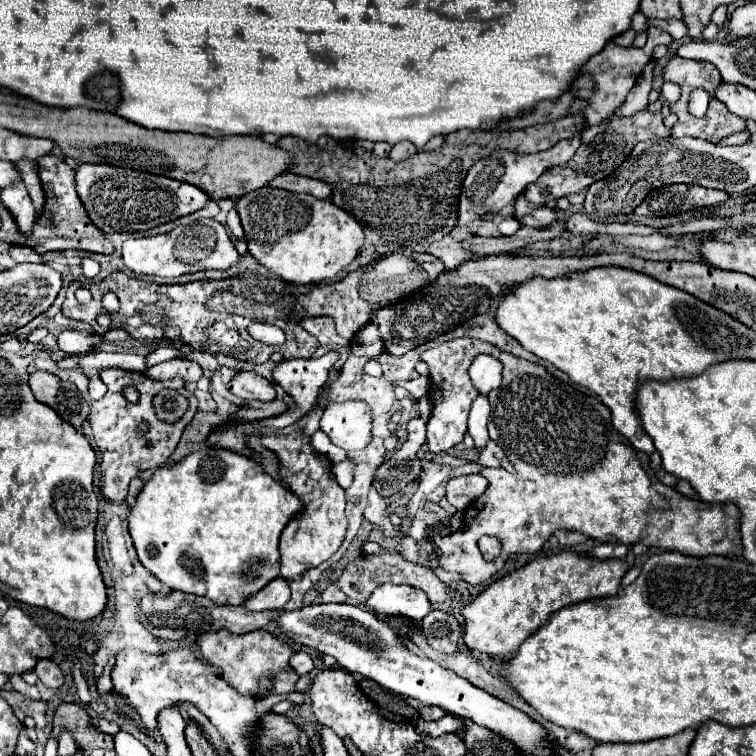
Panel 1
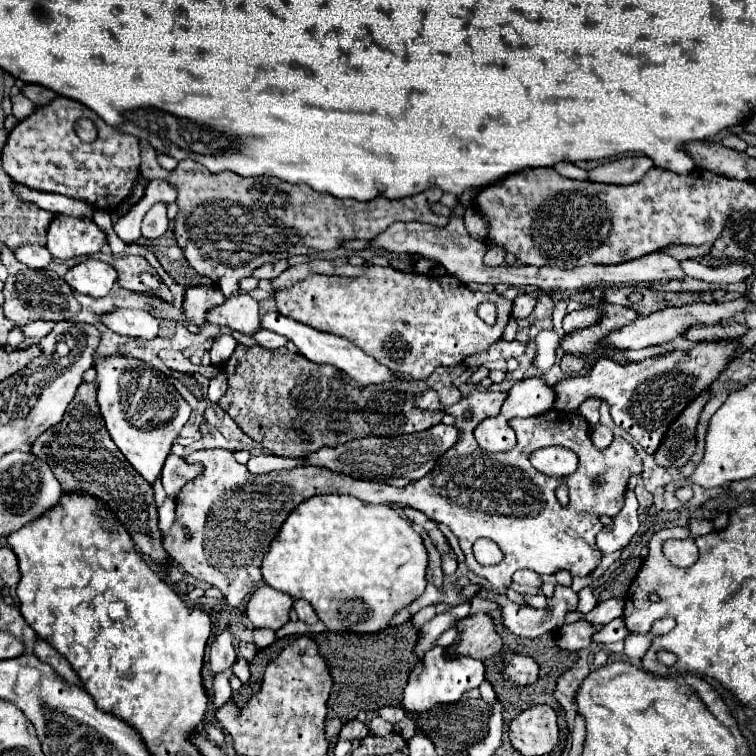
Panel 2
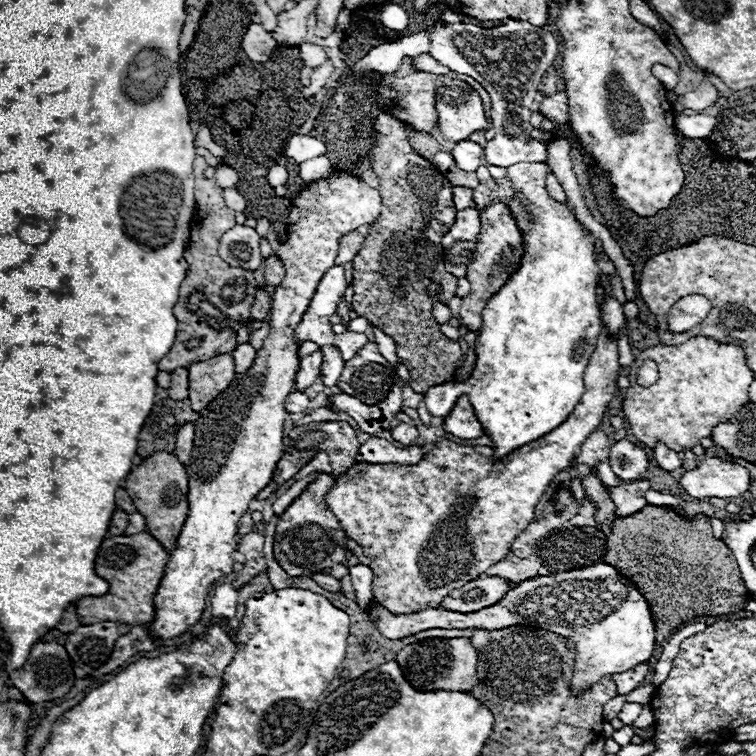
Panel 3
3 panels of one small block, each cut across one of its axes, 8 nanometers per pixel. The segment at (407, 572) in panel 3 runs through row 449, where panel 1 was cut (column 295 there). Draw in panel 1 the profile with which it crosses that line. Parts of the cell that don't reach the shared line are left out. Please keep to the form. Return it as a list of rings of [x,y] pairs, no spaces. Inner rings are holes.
[[[292,432],[286,436],[268,434],[262,438],[262,444],[278,454],[282,462],[280,474],[284,476],[288,488],[294,490],[294,494],[298,494],[298,498],[304,502],[304,512],[296,516],[280,536],[280,574],[286,580],[296,580],[310,568],[316,568],[324,560],[328,560],[342,544],[348,526],[344,516],[344,490],[336,484],[330,472],[330,462],[318,458],[308,436],[300,432]]]

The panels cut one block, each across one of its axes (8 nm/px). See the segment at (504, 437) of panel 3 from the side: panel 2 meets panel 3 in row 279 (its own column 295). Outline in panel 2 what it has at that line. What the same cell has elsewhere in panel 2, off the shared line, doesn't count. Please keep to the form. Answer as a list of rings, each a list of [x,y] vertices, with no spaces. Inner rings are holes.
[[[316,496],[310,500],[304,500],[284,522],[284,526],[280,528],[278,536],[272,540],[272,546],[268,550],[268,554],[264,556],[262,562],[262,578],[266,580],[266,584],[270,584],[272,588],[292,596],[294,600],[304,598],[312,604],[314,612],[318,614],[320,622],[326,624],[328,630],[334,632],[358,632],[358,634],[372,634],[372,632],[382,632],[388,630],[392,626],[392,618],[394,614],[398,614],[402,608],[406,608],[408,604],[412,604],[420,594],[424,594],[426,590],[426,566],[428,566],[428,552],[424,548],[424,542],[420,538],[418,532],[412,530],[412,522],[408,518],[402,518],[400,514],[394,512],[394,508],[384,506],[384,504],[366,504],[358,498],[352,496]]]

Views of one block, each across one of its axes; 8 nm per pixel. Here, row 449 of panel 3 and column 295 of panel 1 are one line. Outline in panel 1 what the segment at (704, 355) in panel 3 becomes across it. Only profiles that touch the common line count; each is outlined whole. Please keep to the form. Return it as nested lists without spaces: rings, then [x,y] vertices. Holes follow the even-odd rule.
[[[220,628],[220,630],[198,634],[196,644],[202,652],[204,662],[218,668],[218,674],[244,696],[260,696],[262,694],[260,678],[264,678],[268,674],[272,676],[272,684],[270,684],[270,690],[266,692],[266,696],[296,692],[296,682],[298,682],[300,674],[290,666],[290,658],[294,656],[296,650],[266,630],[234,634],[226,628]]]

